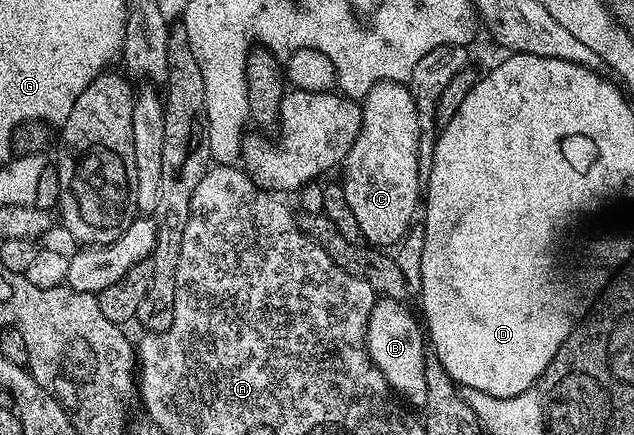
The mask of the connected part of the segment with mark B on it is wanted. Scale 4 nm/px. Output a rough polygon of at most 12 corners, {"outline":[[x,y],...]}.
{"outline":[[376,299],[371,361],[412,407],[427,405],[427,342],[402,301]]}

